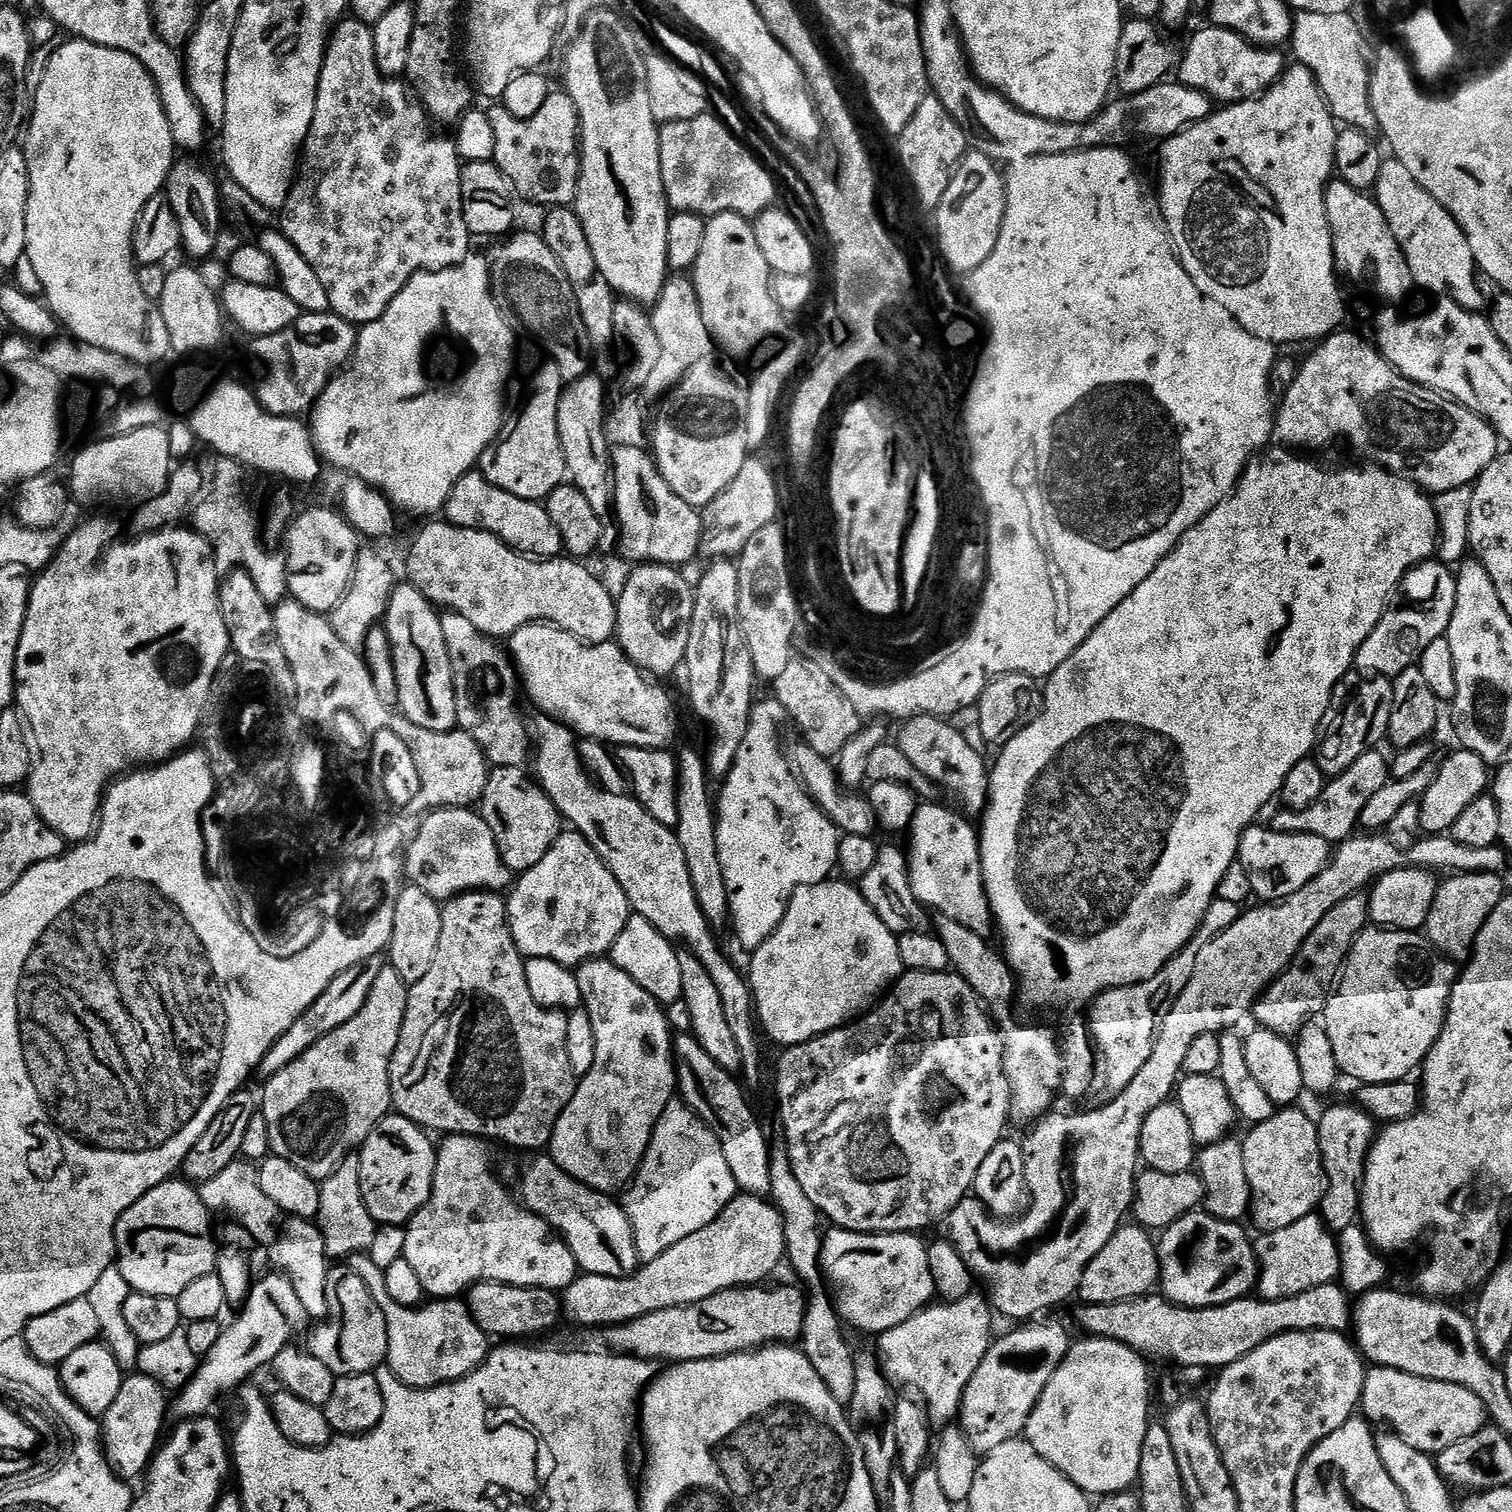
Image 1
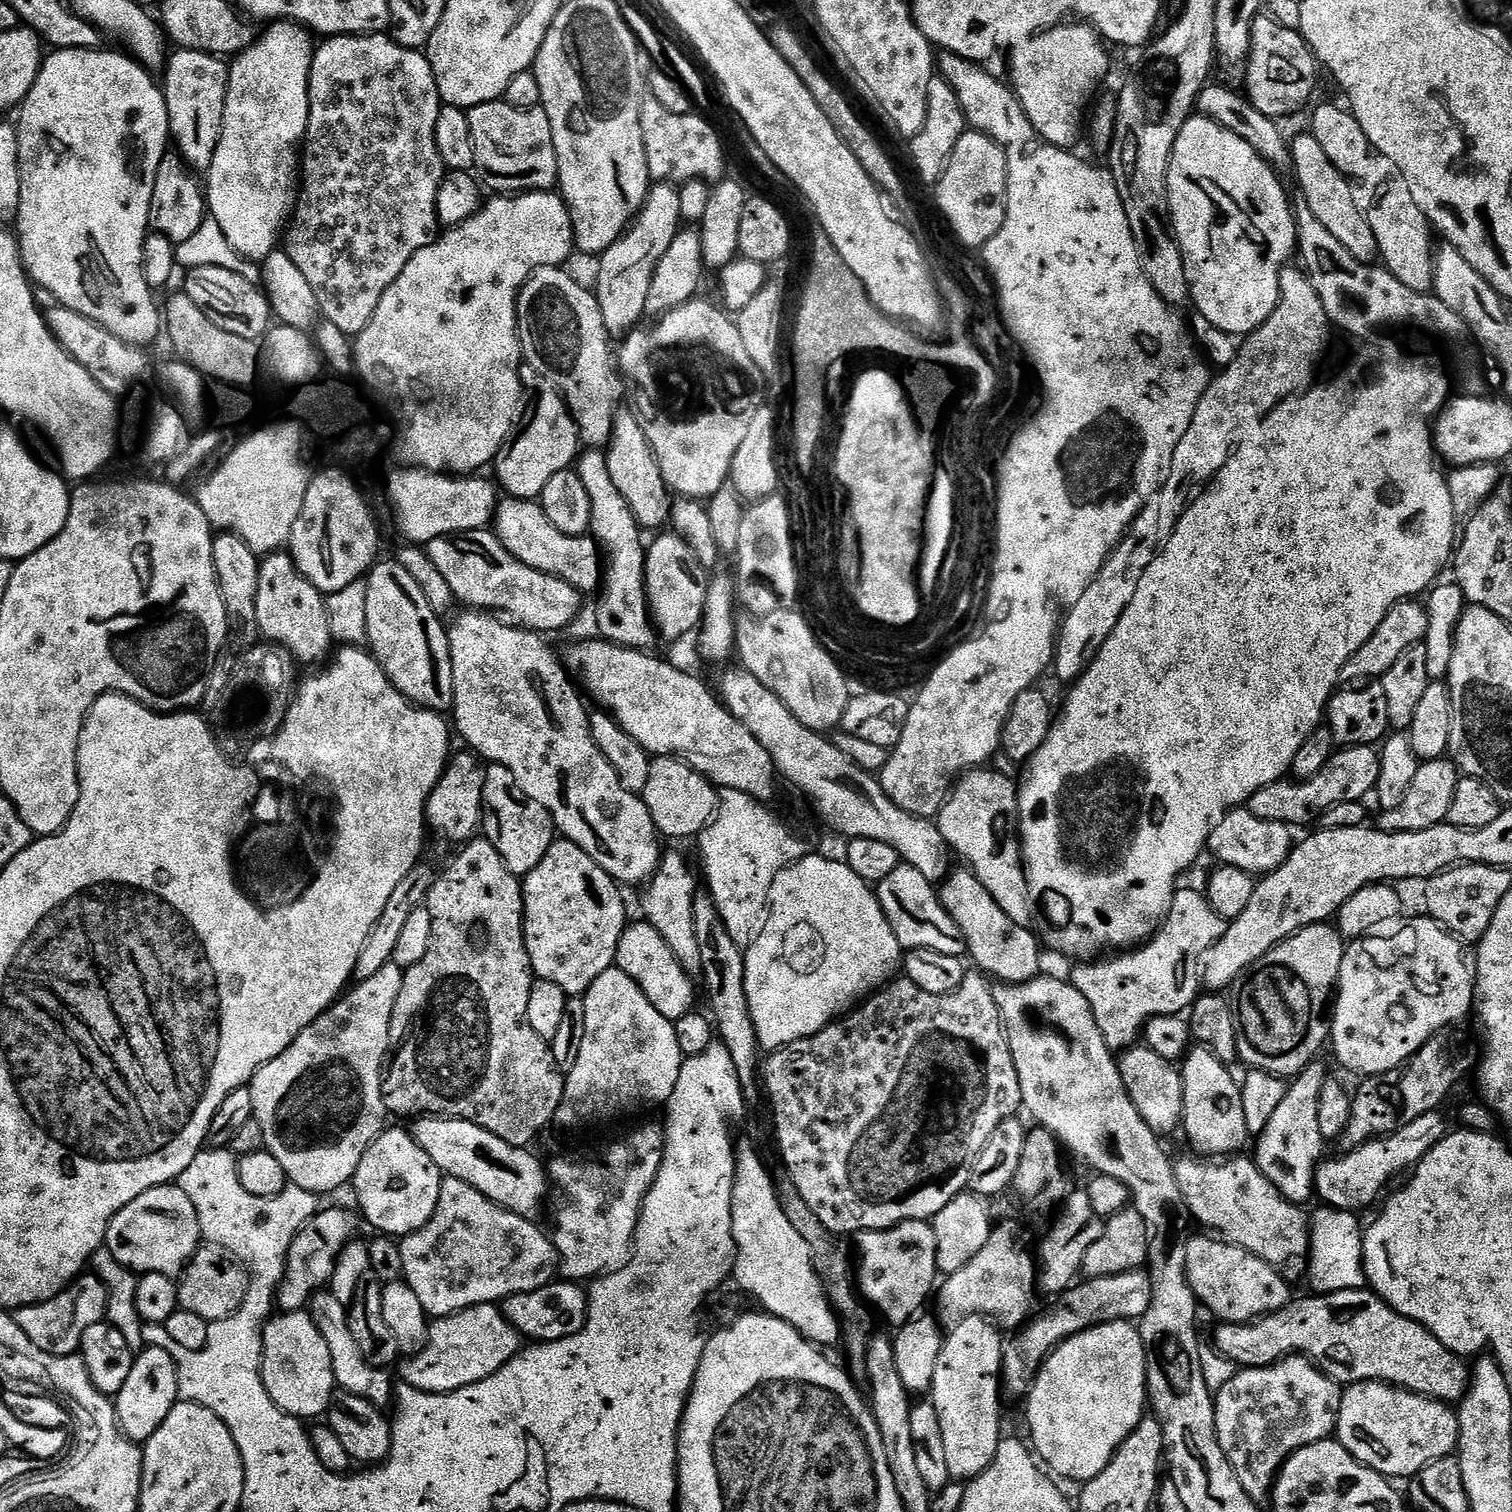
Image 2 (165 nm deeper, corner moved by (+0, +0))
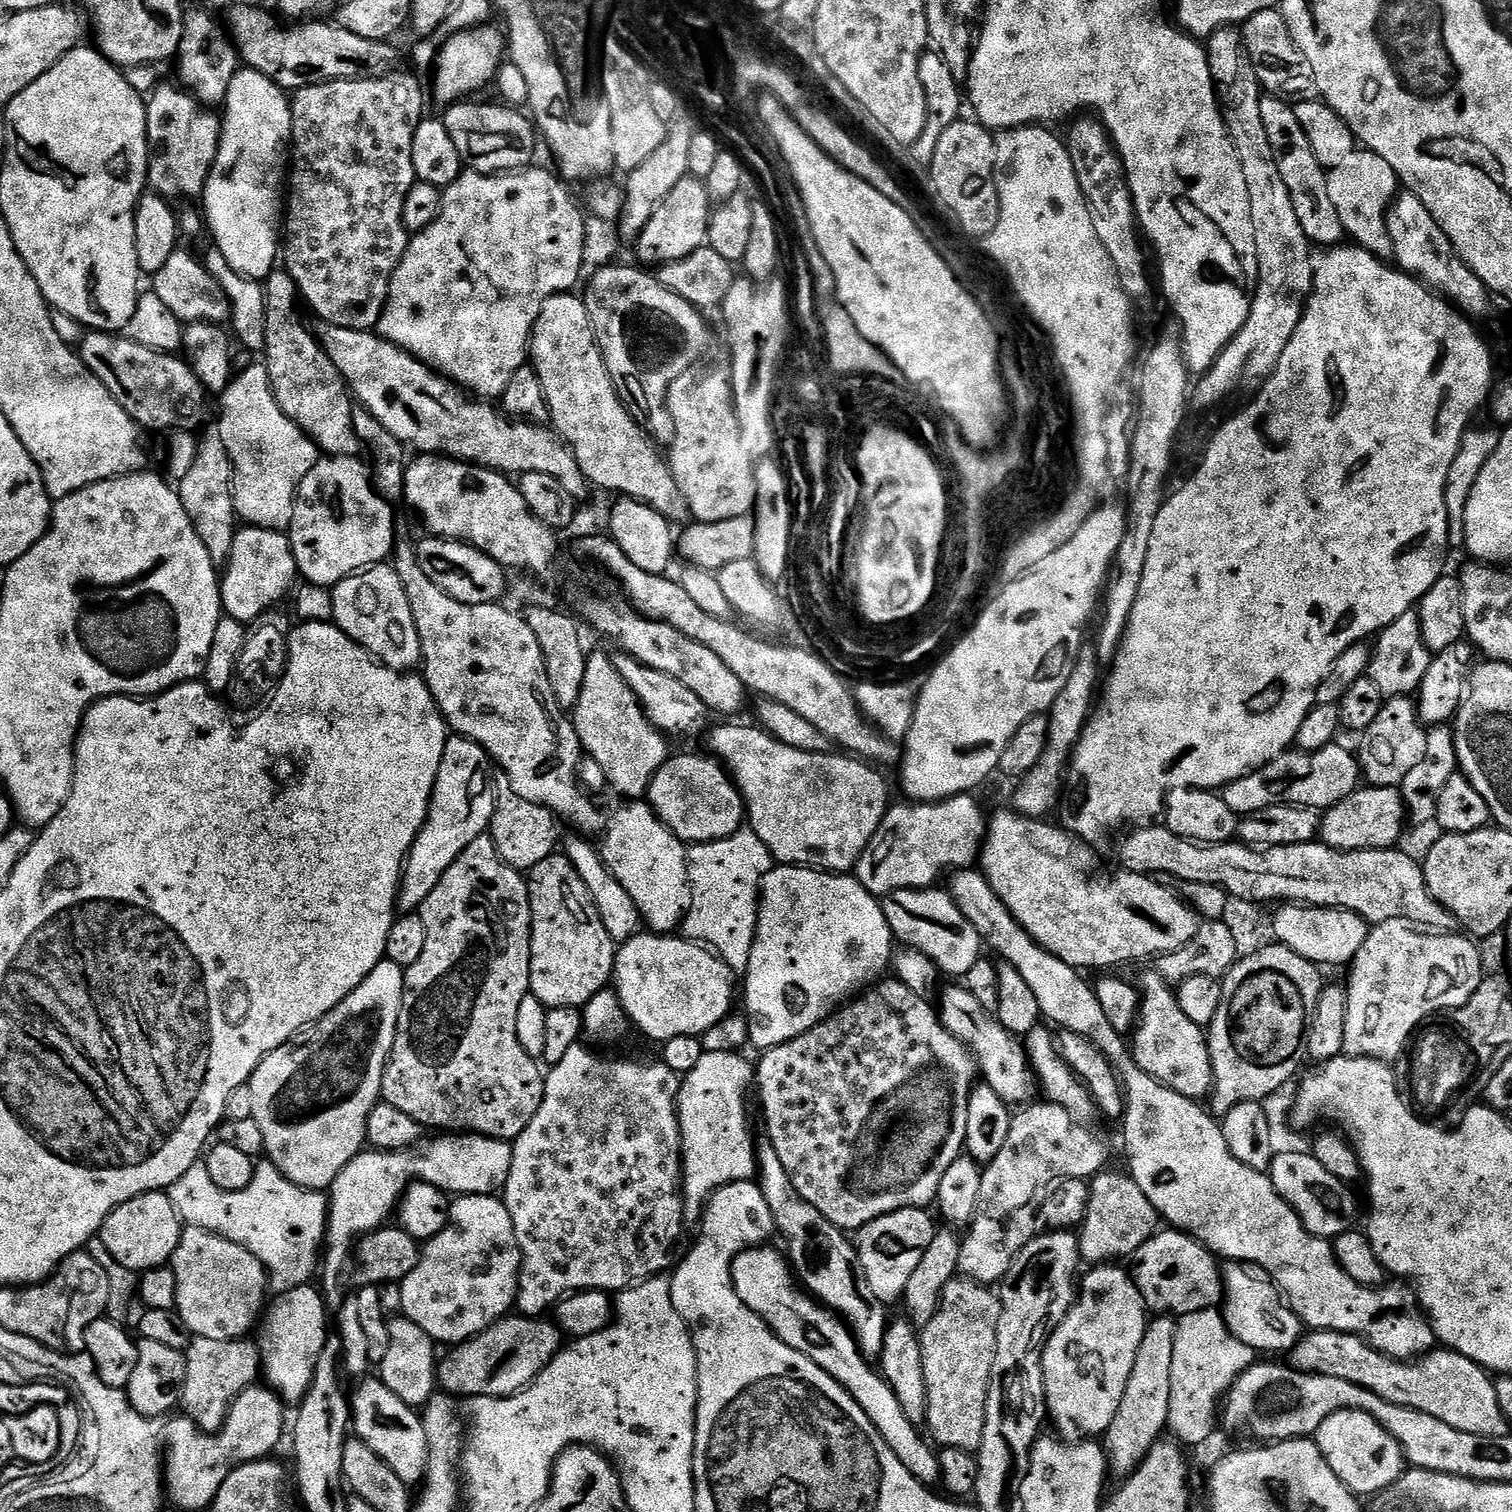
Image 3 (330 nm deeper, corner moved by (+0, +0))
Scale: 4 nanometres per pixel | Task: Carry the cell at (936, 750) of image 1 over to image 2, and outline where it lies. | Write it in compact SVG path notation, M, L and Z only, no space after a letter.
M991 767L973 768L957 779L948 800L942 806L938 823L949 849L965 860L967 871L973 872L990 890L990 898L1006 913L1010 922L1031 925L1034 904L1024 877L1024 850L1018 839L1020 798L1015 779L991 772Z

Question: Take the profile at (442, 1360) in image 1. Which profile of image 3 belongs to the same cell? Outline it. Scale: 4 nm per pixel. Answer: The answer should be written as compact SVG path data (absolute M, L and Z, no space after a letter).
M509 1314L472 1340L455 1345L449 1351L452 1353L439 1361L438 1384L445 1393L456 1398L515 1396L536 1379L561 1347L562 1333L551 1319Z

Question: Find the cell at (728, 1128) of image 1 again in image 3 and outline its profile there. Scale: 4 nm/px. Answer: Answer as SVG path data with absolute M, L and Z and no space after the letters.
M772 1246L746 1248L739 1252L732 1263L734 1286L738 1290L738 1298L758 1314L772 1333L786 1346L798 1350L810 1362L814 1362L830 1378L834 1378L862 1406L866 1418L874 1422L878 1434L898 1454L898 1462L918 1478L918 1482L929 1486L940 1484L940 1457L937 1449L927 1439L920 1437L921 1429L906 1418L906 1410L902 1410L894 1390L884 1380L879 1371L864 1359L856 1339L848 1331L848 1325L835 1312L817 1302L801 1285L790 1267L783 1251L775 1252Z

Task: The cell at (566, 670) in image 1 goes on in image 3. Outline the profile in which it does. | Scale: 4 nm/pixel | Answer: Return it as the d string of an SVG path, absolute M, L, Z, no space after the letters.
M724 722L721 728L711 729L713 732L708 744L713 748L711 751L715 759L728 769L728 775L736 781L740 797L744 799L747 823L772 851L773 861L784 866L818 868L837 874L851 873L890 807L888 784L876 773L879 771L848 754L832 756L831 751L794 750L794 746L786 746L781 740L772 739L759 726L747 728L744 724L728 723L732 722Z

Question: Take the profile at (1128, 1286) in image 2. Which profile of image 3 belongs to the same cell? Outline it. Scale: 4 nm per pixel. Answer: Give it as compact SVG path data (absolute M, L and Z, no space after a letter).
M1179 1230L1157 1231L1140 1247L1138 1261L1140 1265L1134 1268L1134 1279L1138 1290L1142 1294L1145 1304L1156 1314L1171 1314L1181 1318L1184 1315L1194 1314L1195 1311L1215 1308L1221 1303L1224 1295L1224 1281L1222 1279L1222 1264L1219 1259L1202 1242Z

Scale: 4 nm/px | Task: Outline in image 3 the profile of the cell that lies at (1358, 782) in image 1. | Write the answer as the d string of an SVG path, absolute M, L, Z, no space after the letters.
M1333 742L1317 752L1286 751L1266 766L1230 782L1222 789L1222 795L1226 806L1230 806L1237 817L1243 818L1275 804L1296 804L1300 808L1327 810L1350 798L1350 794L1354 794L1361 784L1359 759L1353 753L1351 756L1340 742Z

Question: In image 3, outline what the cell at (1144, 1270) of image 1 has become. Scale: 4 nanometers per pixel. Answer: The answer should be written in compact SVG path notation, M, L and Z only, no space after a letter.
M1097 1172L1090 1180L1088 1210L1079 1229L1078 1239L1081 1257L1087 1263L1089 1260L1092 1266L1120 1262L1123 1256L1135 1257L1140 1247L1158 1231L1158 1217L1150 1198L1142 1194L1131 1176L1120 1172Z

